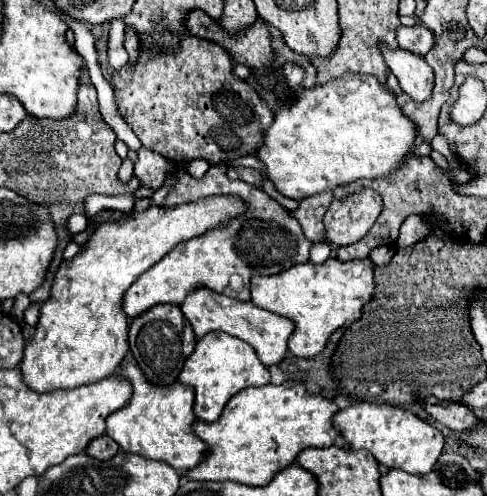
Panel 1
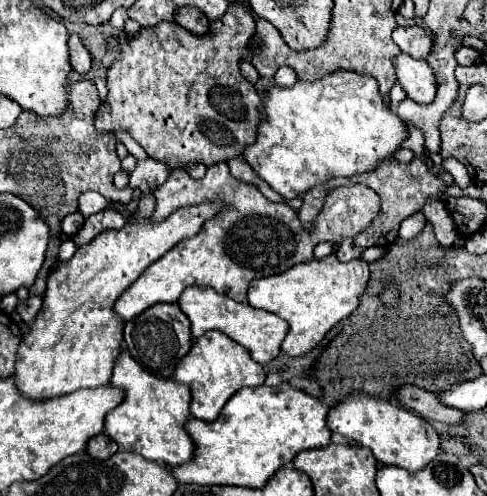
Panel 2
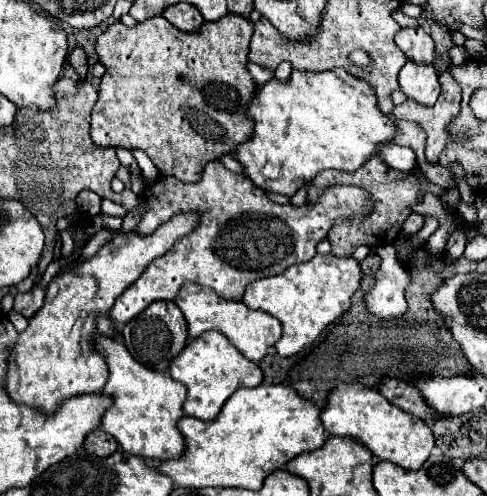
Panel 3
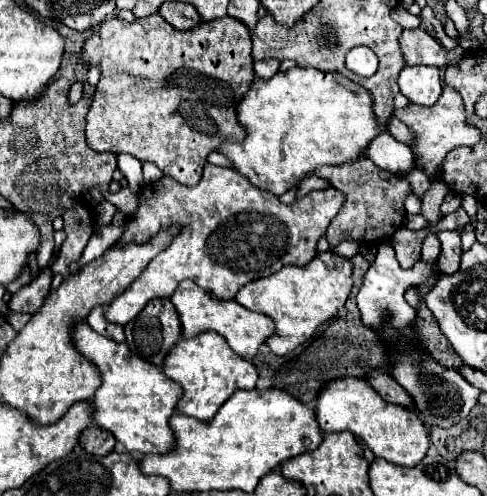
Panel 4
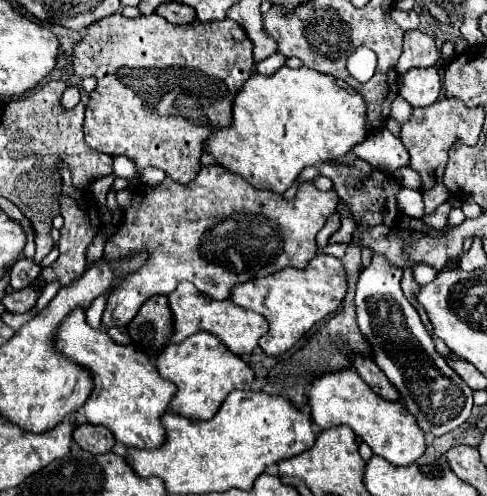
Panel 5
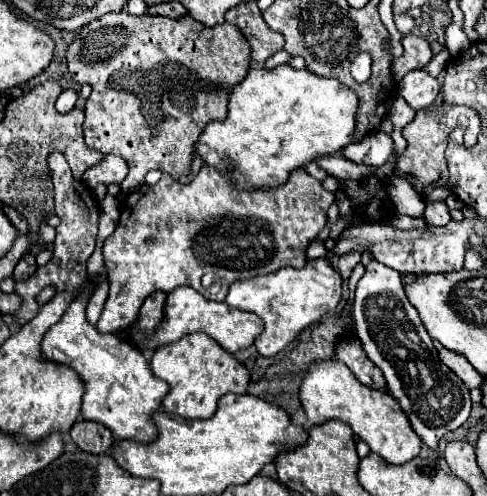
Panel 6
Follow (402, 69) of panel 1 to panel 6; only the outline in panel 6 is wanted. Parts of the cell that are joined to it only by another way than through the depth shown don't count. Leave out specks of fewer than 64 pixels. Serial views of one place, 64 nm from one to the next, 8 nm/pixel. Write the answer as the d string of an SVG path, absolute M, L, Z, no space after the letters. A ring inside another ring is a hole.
M412 70L408 72L402 82L400 82L400 94L402 98L414 108L414 110L424 110L428 108L438 92L440 92L440 84L436 78L432 78L428 72L424 70Z

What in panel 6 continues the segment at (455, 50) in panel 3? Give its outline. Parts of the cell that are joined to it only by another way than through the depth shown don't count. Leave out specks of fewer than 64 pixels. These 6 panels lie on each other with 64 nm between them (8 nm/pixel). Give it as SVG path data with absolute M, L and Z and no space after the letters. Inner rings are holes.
M406 34L402 38L402 46L404 46L404 54L402 54L402 58L398 58L394 62L394 68L392 68L396 80L402 80L402 76L408 74L410 70L424 68L432 58L430 44L422 36Z

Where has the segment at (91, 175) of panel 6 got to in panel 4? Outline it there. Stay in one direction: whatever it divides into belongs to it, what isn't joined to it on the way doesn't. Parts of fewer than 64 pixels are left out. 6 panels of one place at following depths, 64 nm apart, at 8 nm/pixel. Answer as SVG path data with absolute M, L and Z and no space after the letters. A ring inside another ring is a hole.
M118 154L118 170L128 180L128 186L132 192L138 192L142 188L142 164L128 154Z

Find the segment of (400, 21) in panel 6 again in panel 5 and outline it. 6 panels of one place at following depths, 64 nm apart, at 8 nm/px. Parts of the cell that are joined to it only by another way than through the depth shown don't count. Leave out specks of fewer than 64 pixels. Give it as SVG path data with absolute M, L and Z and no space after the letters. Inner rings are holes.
M392 8L390 18L392 18L404 32L408 32L408 30L416 30L416 28L418 28L418 14L416 14L414 10L410 10L410 12L402 12L402 10Z

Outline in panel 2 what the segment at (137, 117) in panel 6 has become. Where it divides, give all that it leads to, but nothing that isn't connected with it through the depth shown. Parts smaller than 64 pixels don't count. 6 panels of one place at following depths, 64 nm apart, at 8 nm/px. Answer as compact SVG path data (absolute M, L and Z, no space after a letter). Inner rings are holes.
M246 4L230 6L222 18L210 22L208 34L204 36L196 36L178 24L164 20L152 28L140 28L132 38L126 32L110 38L110 46L120 46L122 54L118 54L106 72L108 96L96 112L96 130L100 134L114 134L116 128L126 130L150 158L168 164L172 170L184 170L188 164L212 166L240 156L244 148L256 140L260 122L260 96L240 72L240 60L248 52L250 36L254 36L256 28L250 12L250 6Z

